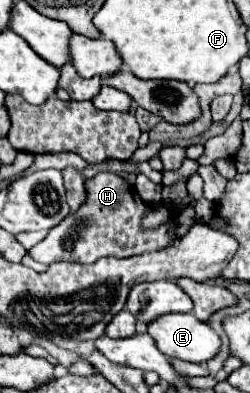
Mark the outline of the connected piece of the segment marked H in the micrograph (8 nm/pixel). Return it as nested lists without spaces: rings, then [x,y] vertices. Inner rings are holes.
[[[97,174],[87,180],[87,204],[75,212],[75,216],[67,216],[63,224],[49,230],[47,238],[29,250],[29,256],[43,264],[53,262],[81,262],[91,264],[103,256],[127,258],[143,252],[155,252],[155,248],[165,248],[171,240],[175,240],[175,222],[159,226],[157,230],[141,230],[141,216],[149,210],[133,186],[129,186],[119,174]]]

